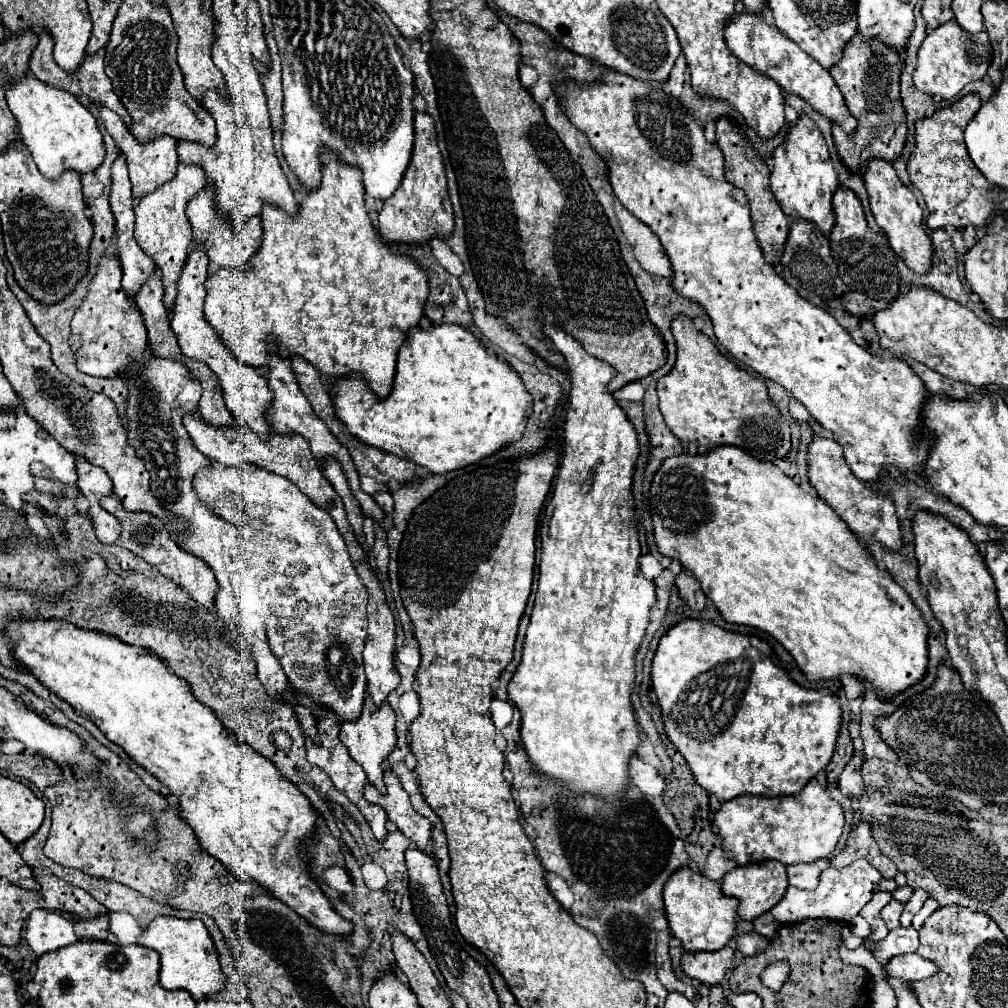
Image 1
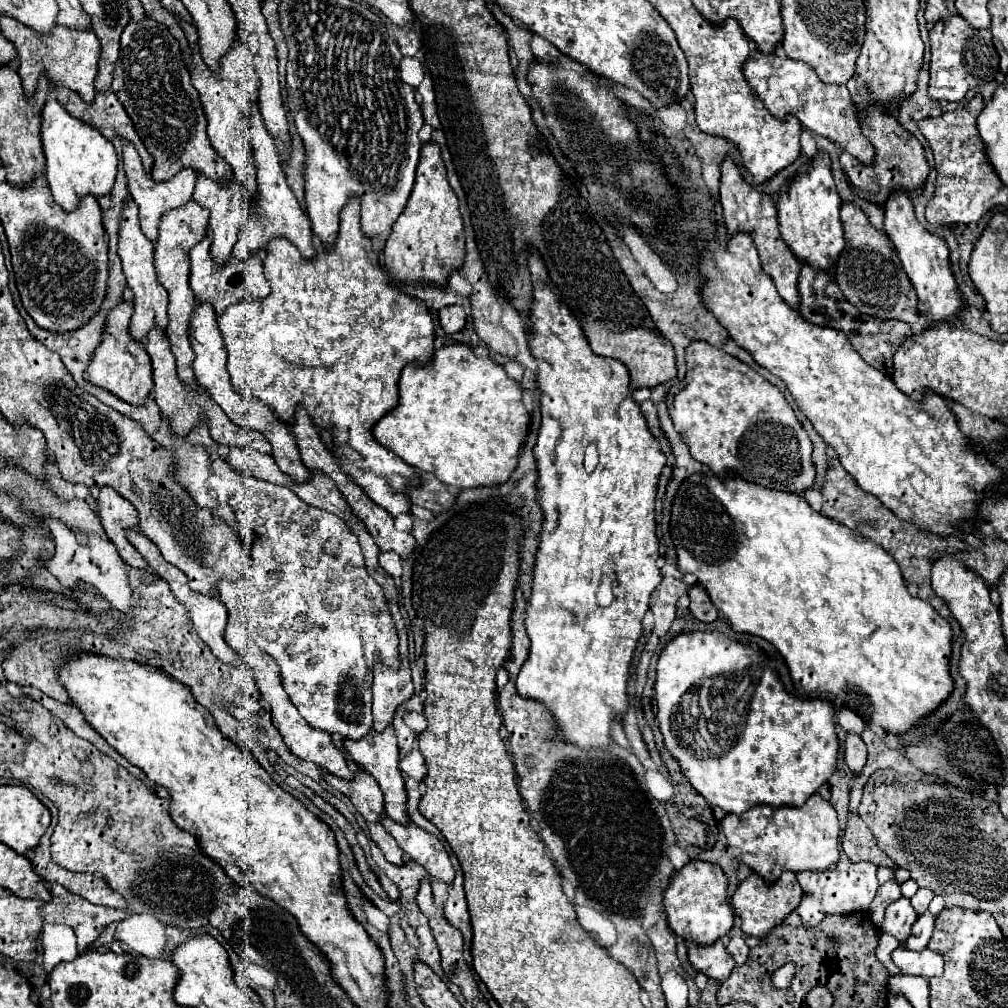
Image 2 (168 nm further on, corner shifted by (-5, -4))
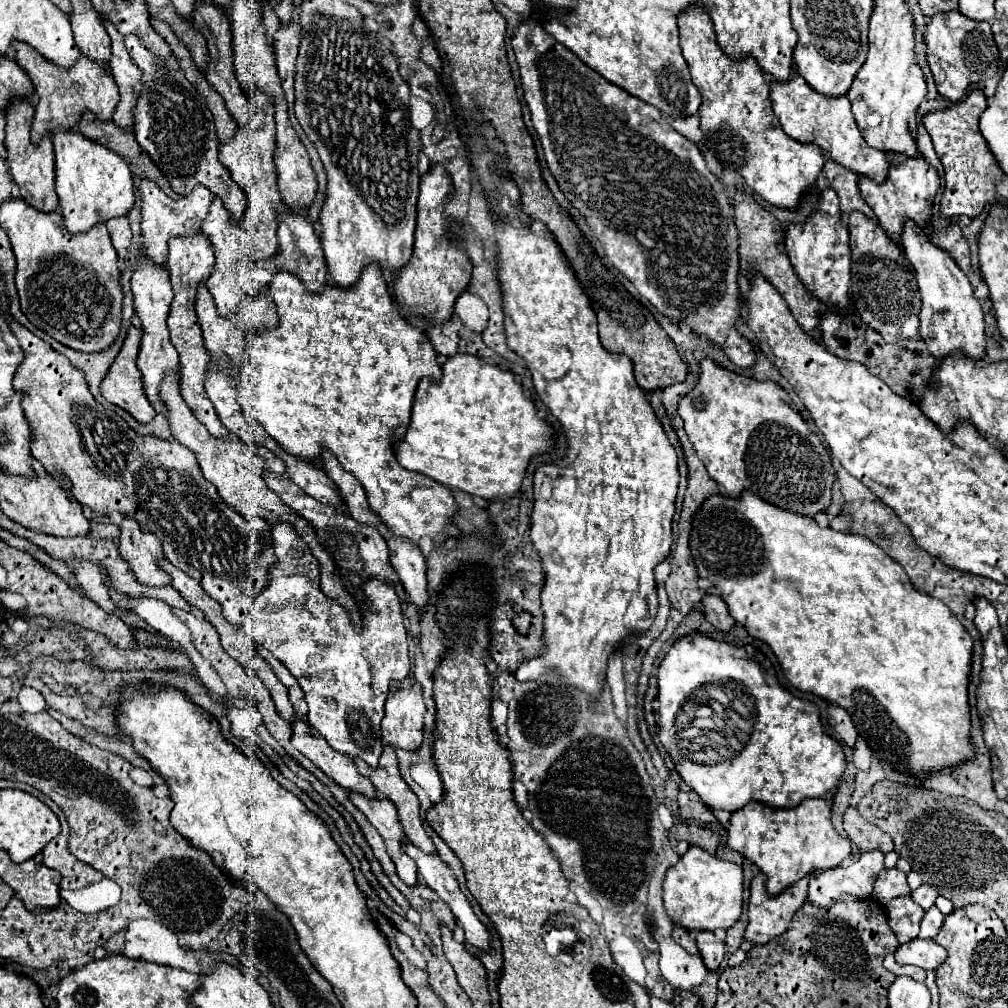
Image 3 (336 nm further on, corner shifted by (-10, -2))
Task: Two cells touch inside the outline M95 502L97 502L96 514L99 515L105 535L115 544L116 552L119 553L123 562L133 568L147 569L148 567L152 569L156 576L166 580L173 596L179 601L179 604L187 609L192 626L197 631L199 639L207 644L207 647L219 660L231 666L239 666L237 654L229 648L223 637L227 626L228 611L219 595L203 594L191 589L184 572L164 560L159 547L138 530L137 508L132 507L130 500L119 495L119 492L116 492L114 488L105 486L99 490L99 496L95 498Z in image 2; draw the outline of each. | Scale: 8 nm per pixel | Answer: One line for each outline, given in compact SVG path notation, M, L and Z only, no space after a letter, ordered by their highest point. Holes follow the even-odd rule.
M105 486L99 490L99 496L95 498L97 502L97 512L99 515L100 522L102 524L103 530L106 537L115 544L116 552L119 553L119 557L123 559L126 565L138 569L147 569L148 564L145 559L139 555L139 552L131 545L131 542L127 540L124 529L136 528L138 529L138 512L137 508L132 507L131 501L124 498L124 496L119 495L114 488Z
M127 528L124 529L124 532L127 540L135 547L139 555L145 559L148 568L152 569L156 576L167 581L173 596L179 601L179 604L182 604L182 606L187 609L192 626L197 631L199 639L203 640L204 644L207 644L207 647L210 648L211 652L213 652L219 660L231 666L239 666L237 654L229 648L229 645L227 645L223 637L223 633L226 629L225 627L227 626L228 611L219 595L203 594L191 589L184 572L181 572L181 569L176 568L173 564L167 562L167 560L164 560L159 547L157 547L153 541L149 540L147 536L144 536L140 530L136 528Z

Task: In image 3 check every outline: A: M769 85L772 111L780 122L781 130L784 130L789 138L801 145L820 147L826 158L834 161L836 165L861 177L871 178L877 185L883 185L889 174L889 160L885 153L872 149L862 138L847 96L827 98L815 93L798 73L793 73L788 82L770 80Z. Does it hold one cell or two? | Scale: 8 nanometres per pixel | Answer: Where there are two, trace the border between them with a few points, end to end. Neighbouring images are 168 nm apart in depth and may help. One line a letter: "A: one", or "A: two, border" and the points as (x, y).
A: one

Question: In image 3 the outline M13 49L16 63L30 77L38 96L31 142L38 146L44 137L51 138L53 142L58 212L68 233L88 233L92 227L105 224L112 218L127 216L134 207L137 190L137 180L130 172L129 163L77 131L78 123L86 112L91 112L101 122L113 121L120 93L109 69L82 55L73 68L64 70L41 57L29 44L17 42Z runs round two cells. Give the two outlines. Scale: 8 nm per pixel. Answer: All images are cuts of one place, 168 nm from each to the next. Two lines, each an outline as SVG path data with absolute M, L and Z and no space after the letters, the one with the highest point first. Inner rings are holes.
M17 42L15 60L20 69L30 77L38 96L34 121L31 126L31 142L38 146L44 137L51 138L58 131L77 131L78 123L86 112L91 112L101 122L113 121L114 111L120 101L120 93L109 69L105 69L82 55L70 70L64 70L41 57L29 44Z
M58 131L51 137L55 155L55 190L59 199L58 212L71 234L88 233L92 227L105 224L112 218L127 216L134 207L137 180L130 172L129 163L105 146L85 138L79 131Z

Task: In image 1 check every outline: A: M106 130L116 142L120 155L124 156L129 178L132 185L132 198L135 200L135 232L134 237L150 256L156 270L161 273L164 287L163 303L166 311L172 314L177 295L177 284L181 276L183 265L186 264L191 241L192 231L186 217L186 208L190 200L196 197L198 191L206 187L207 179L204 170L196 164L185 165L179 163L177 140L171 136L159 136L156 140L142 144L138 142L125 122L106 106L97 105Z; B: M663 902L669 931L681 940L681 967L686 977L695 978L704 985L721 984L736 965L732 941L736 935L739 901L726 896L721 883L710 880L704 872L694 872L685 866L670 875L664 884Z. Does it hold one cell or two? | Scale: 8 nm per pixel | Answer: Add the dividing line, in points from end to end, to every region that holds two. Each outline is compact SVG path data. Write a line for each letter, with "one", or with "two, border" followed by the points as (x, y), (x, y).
A: two, border (179, 163), (176, 166), (174, 176), (168, 182), (135, 201)
B: two, border (731, 944), (726, 944), (720, 949), (711, 951), (683, 951)

